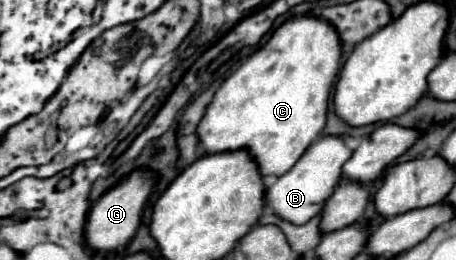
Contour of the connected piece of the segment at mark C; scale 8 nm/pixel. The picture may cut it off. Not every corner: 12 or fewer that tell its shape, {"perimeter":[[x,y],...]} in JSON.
{"perimeter":[[283,22],[215,92],[207,154],[285,174],[325,128],[341,40]]}

